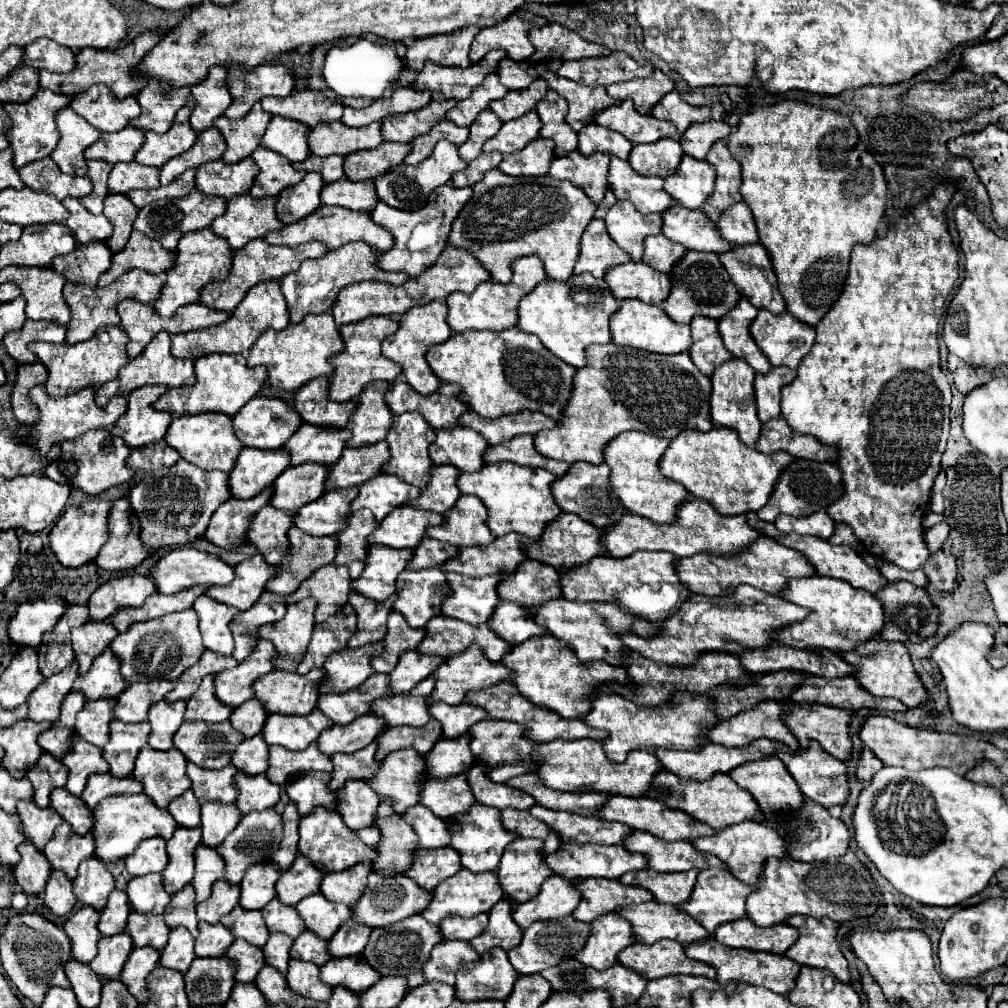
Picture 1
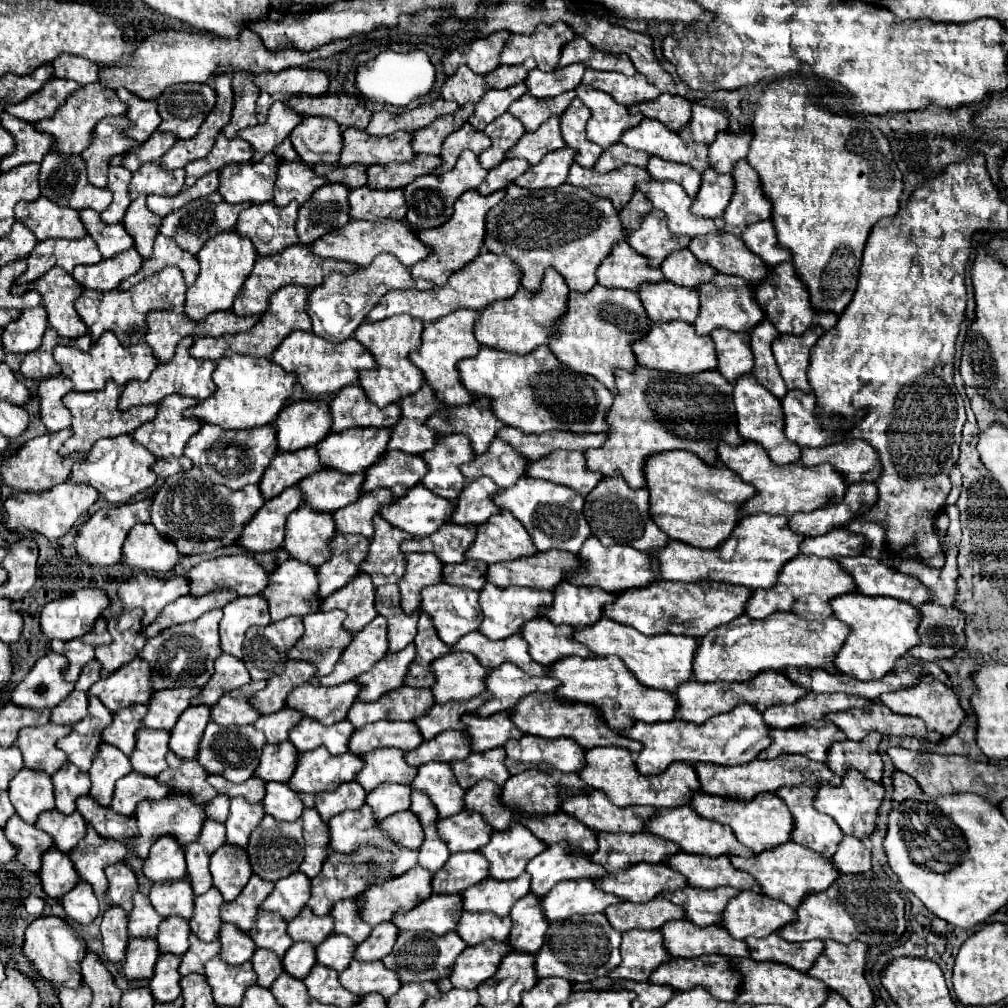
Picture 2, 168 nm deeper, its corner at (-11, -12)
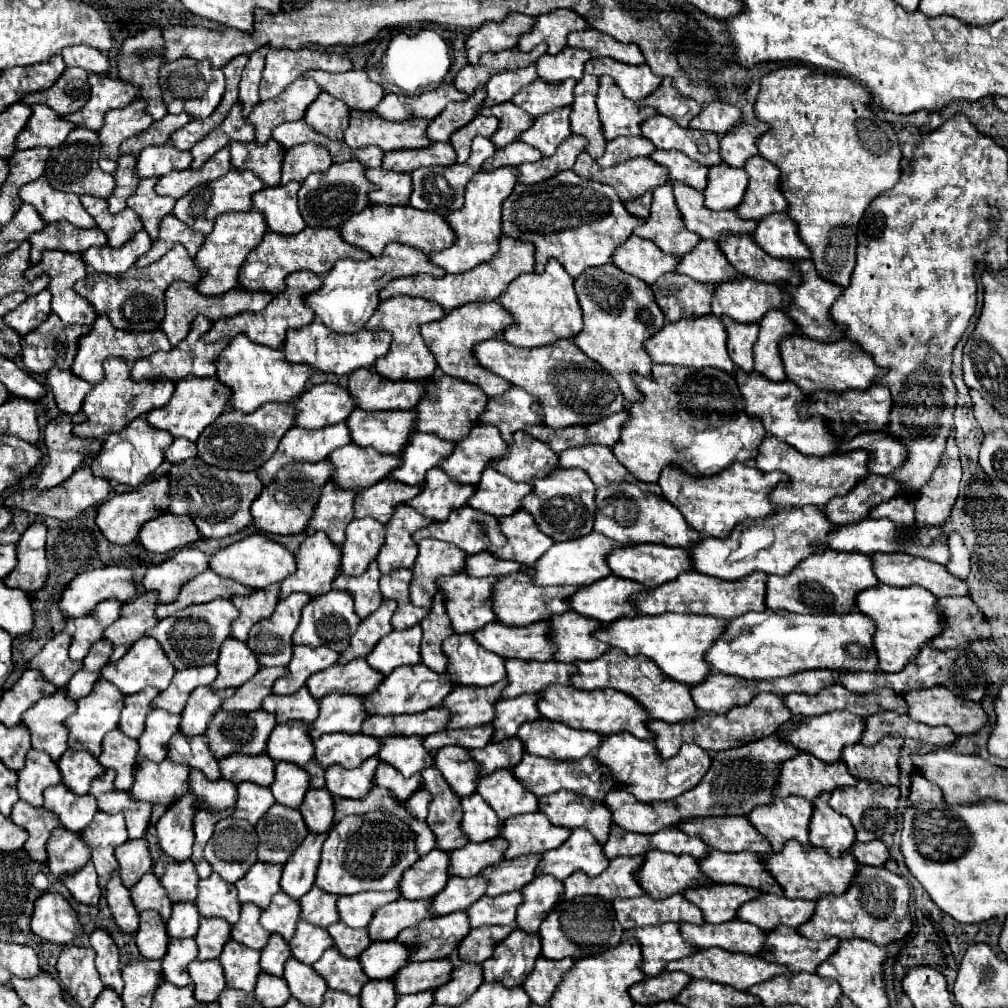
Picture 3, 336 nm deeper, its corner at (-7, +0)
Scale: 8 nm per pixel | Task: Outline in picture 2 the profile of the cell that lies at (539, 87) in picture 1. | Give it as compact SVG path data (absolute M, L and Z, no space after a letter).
M574 90L554 96L554 98L534 98L530 94L524 94L522 98L510 104L508 112L524 124L526 132L534 132L550 116L560 116L568 108L574 96L576 96Z

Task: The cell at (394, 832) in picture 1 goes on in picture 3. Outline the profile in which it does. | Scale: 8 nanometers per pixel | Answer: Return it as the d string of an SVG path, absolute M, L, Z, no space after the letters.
M426 768L422 772L424 788L432 794L432 804L428 812L428 826L436 834L436 848L444 852L458 850L470 840L460 828L462 822L462 804L460 796L452 792L438 768Z

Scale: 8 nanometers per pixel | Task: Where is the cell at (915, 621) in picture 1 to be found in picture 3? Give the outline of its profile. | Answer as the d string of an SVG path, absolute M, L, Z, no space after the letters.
M970 596L940 600L946 612L946 628L942 636L936 636L932 644L936 648L954 648L974 640L986 640L992 636L986 616L978 610Z

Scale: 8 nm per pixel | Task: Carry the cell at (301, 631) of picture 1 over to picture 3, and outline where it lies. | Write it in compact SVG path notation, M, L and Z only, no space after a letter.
M330 590L328 594L322 594L318 598L312 598L312 602L302 610L302 620L298 630L294 632L294 644L306 644L306 646L328 646L336 652L344 652L350 644L350 638L354 636L358 628L358 614L354 610L354 596L350 592L342 590Z

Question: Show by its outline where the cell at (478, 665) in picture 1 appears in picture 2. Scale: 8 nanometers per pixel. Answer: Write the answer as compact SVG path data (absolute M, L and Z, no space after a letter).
M504 662L502 666L490 670L486 678L486 688L492 694L490 700L486 700L474 716L492 716L496 712L510 710L520 696L532 694L532 692L552 692L558 682L552 676L526 676L518 666Z

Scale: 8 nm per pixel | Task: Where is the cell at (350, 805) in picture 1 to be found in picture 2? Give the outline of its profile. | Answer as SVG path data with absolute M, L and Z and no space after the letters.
M380 784L366 796L366 804L372 808L376 820L404 812L410 808L410 786Z

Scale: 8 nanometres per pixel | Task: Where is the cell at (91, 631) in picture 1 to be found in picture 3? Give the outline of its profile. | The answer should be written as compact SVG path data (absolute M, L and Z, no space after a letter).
M144 592L136 600L126 602L122 606L120 618L112 626L108 626L104 634L104 638L114 644L110 662L120 660L136 640L140 640L152 626L156 626L158 622L158 618L154 616L156 604L158 604L156 592Z

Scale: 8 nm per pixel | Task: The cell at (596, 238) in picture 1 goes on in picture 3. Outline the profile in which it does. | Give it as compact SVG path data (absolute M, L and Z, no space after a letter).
M630 236L618 252L614 252L612 262L624 272L638 276L646 284L654 284L662 274L674 272L678 266L678 256L664 254L652 240Z

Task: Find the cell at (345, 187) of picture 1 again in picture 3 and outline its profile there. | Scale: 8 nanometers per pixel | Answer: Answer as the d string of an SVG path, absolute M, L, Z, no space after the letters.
M368 168L366 176L370 182L378 186L378 190L370 192L370 200L374 204L392 204L392 206L408 206L412 194L412 178L406 172L392 172L384 168Z

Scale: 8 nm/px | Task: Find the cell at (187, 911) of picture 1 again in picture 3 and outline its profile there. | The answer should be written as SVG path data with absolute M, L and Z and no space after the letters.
M216 872L198 884L198 910L200 916L220 916L230 924L236 924L240 918L240 900L236 886L222 880Z

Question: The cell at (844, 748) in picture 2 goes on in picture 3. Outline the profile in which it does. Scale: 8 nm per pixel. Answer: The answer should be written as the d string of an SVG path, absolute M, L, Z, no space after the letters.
M886 736L874 748L864 744L854 744L844 748L842 760L848 764L850 774L858 780L878 782L884 786L898 786L898 756L904 746L904 740L898 736Z

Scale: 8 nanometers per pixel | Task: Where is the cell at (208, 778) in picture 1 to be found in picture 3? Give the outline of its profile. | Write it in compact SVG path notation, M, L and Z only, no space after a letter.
M258 754L258 756L226 756L226 760L220 760L222 778L240 784L240 782L256 782L260 786L270 786L274 780L274 768L276 762L270 760L270 756Z

